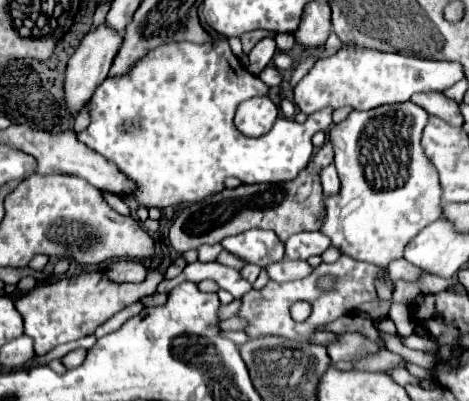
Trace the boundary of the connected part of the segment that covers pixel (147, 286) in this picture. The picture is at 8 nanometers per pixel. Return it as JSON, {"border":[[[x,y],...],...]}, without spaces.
{"border":[[[92,270],[76,278],[60,278],[52,284],[36,286],[34,290],[16,300],[16,308],[24,318],[24,332],[30,338],[34,338],[36,356],[44,356],[58,344],[94,334],[94,330],[110,316],[114,316],[128,304],[134,304],[140,298],[154,294],[162,280],[164,280],[162,272],[150,270],[142,282],[114,284],[106,278],[102,270]]]}

